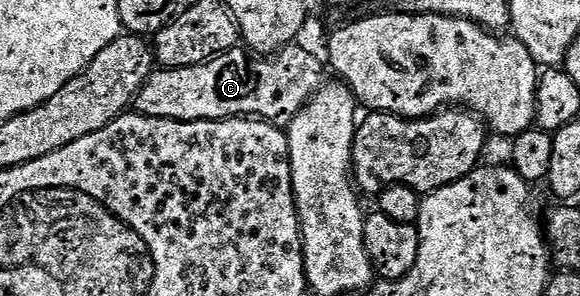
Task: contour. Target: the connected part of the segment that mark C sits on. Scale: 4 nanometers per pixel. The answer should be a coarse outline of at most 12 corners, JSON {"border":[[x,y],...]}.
{"border":[[293,43],[157,68],[135,112],[293,121],[322,61]]}

